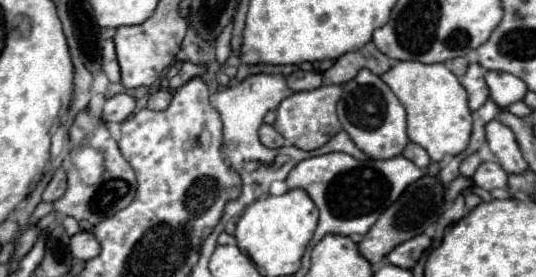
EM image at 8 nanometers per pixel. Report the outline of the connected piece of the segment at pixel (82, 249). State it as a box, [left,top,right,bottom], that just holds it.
[70,231,100,261]

